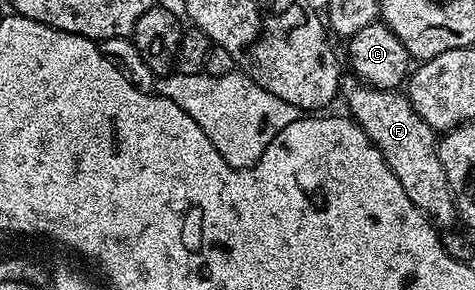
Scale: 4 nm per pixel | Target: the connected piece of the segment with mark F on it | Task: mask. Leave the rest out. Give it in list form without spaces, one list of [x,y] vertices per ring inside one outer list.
[[[365,83],[350,93],[349,116],[366,132],[368,139],[382,153],[386,165],[400,179],[400,187],[404,187],[408,199],[416,203],[416,207],[424,216],[430,218],[435,226],[450,225],[459,220],[458,207],[448,183],[448,175],[444,175],[444,163],[440,163],[436,131],[412,107],[405,92],[392,89],[373,89]]]

